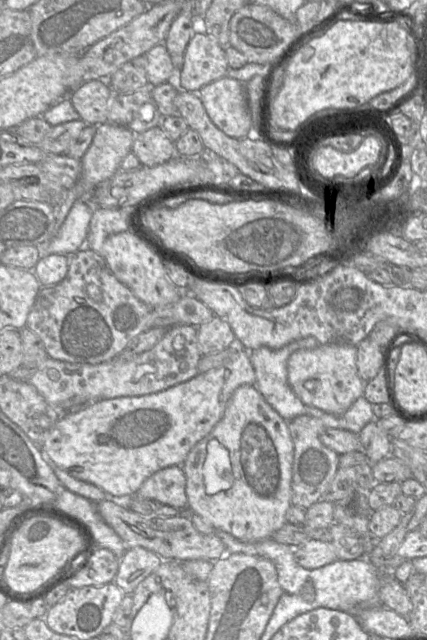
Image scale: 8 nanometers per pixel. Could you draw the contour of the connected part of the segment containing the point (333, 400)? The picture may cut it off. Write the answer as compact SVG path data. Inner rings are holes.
M320 344L312 350L297 350L288 358L287 371L295 395L305 405L330 414L342 415L364 393L365 383L356 366L356 346L351 344Z

